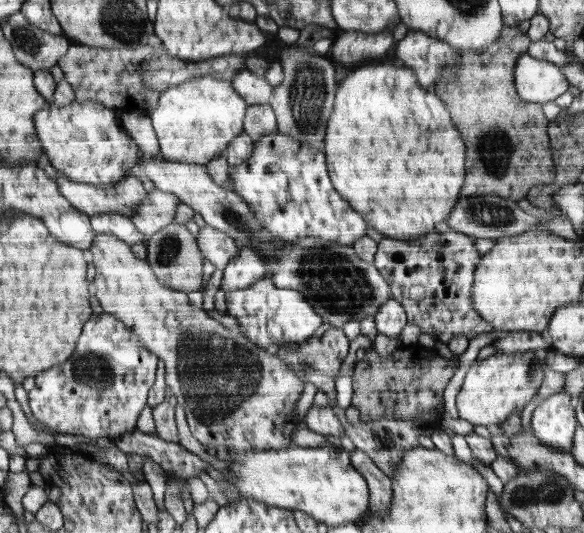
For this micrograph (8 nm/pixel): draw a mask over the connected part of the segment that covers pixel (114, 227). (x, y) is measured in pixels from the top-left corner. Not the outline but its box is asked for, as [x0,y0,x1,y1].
[90,213,148,244]

